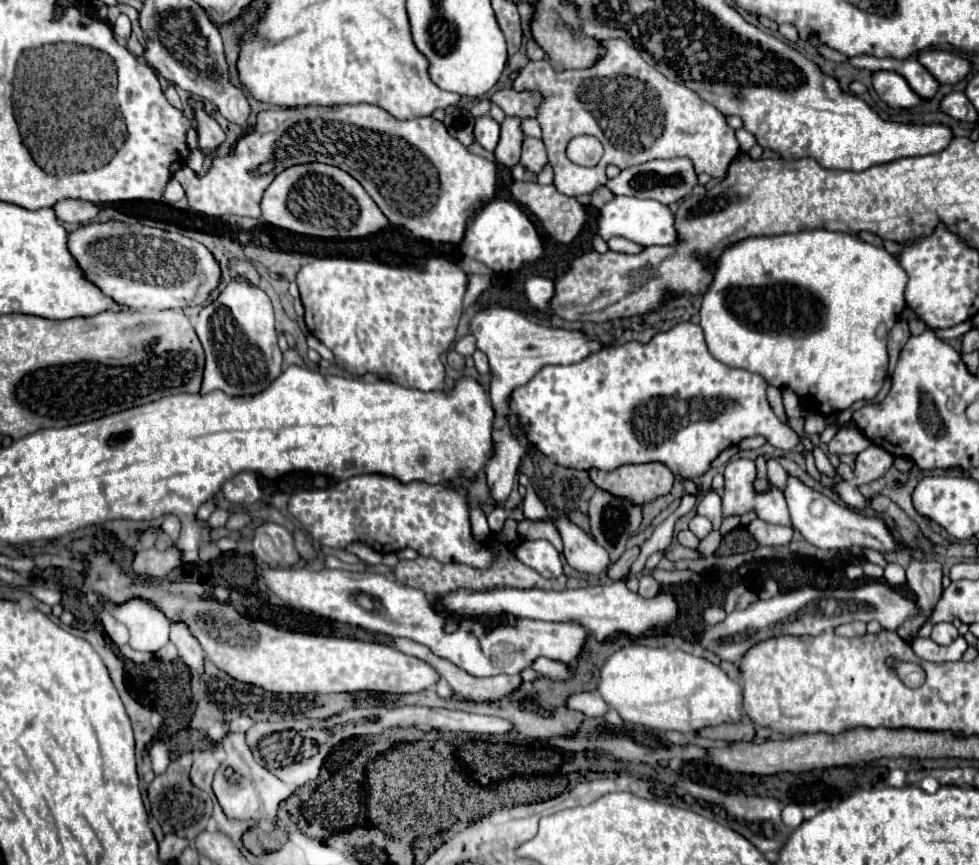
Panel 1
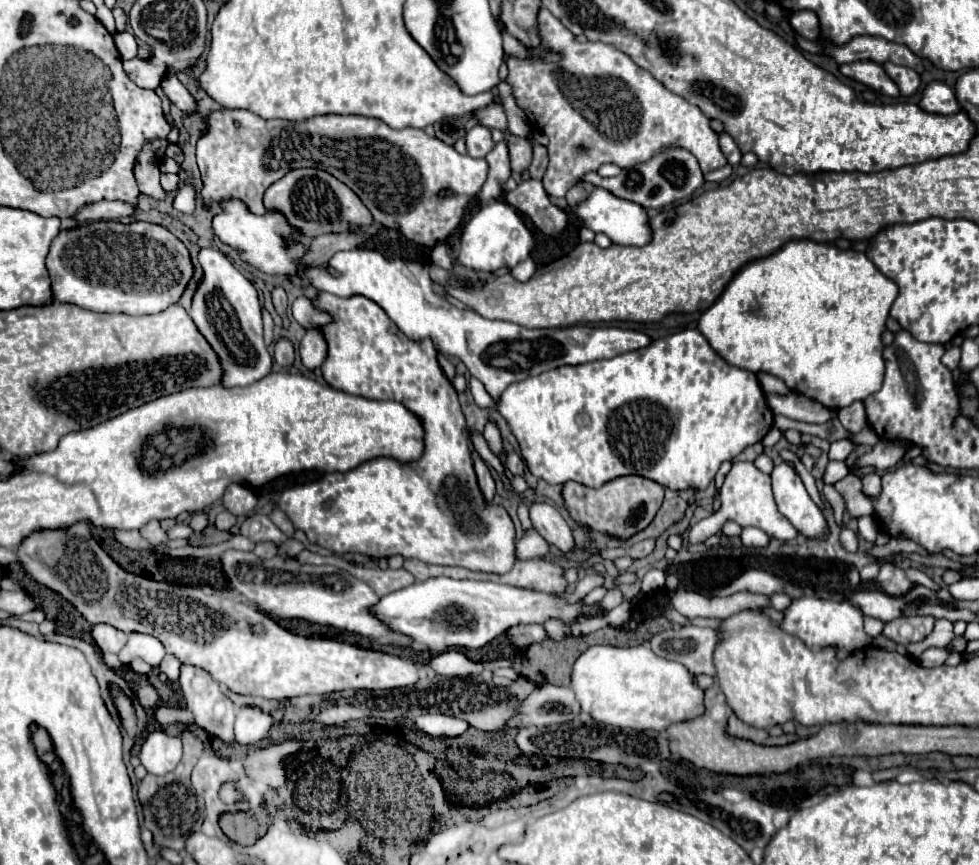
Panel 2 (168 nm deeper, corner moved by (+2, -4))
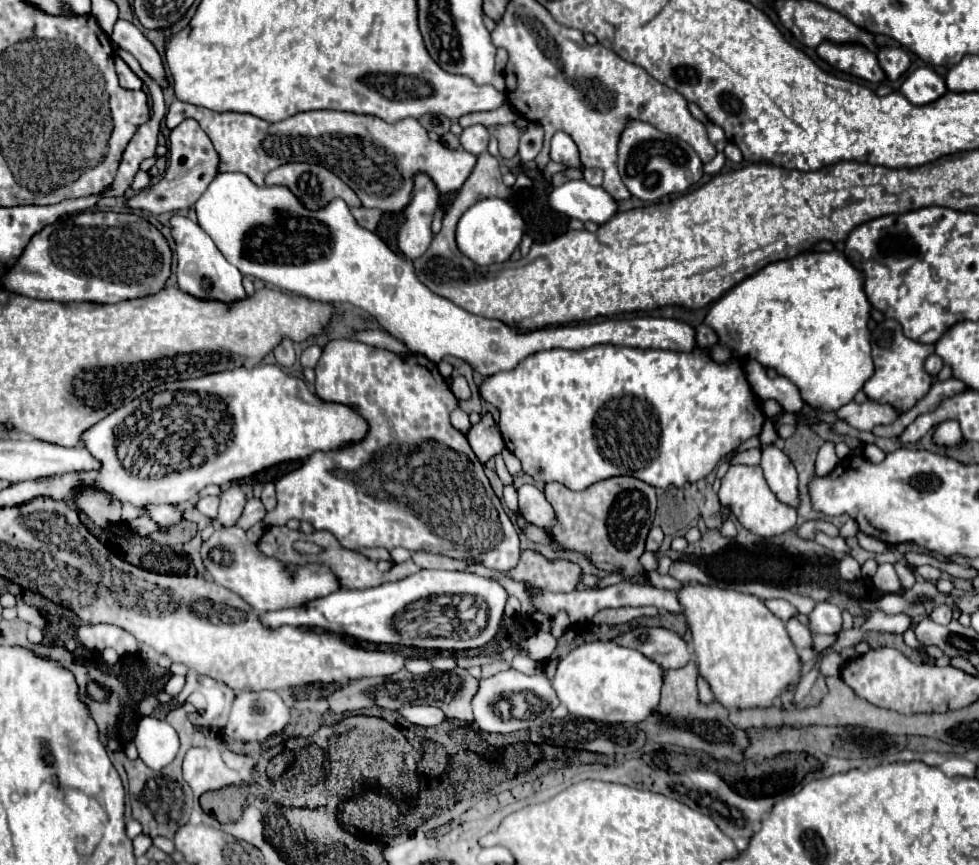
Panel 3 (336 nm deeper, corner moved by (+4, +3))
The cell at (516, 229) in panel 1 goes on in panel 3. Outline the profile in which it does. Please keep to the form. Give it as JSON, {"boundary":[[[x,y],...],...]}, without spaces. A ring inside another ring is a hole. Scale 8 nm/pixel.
{"boundary":[[[481,199],[461,215],[461,219],[457,223],[455,239],[457,239],[459,251],[465,257],[469,257],[471,261],[475,261],[477,265],[503,263],[511,257],[511,253],[521,243],[523,227],[525,227],[525,223],[523,223],[519,211],[509,201]]]}

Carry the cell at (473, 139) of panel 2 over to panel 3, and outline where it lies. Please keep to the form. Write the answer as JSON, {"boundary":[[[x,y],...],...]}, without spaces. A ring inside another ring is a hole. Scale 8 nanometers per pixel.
{"boundary":[[[471,125],[471,127],[463,129],[459,141],[461,141],[461,147],[463,147],[467,153],[481,155],[483,151],[487,151],[489,131],[487,131],[483,125]]]}

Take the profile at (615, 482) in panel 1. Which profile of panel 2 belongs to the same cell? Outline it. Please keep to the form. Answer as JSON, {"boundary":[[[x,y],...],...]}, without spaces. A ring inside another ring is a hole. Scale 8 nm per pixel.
{"boundary":[[[619,476],[601,488],[589,488],[579,482],[567,482],[563,486],[563,498],[571,518],[581,526],[589,526],[601,534],[615,534],[619,538],[629,538],[635,532],[649,526],[663,502],[665,488],[643,476]]]}

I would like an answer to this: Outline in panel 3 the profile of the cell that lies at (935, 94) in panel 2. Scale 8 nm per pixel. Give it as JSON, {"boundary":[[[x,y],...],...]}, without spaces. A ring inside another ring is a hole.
{"boundary":[[[919,67],[907,75],[901,85],[901,93],[913,105],[927,105],[937,101],[947,91],[943,77],[939,77],[931,67]]]}

